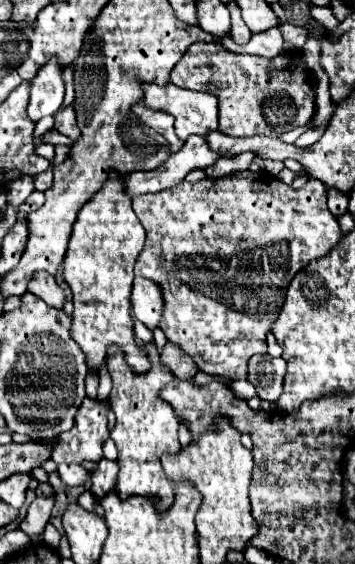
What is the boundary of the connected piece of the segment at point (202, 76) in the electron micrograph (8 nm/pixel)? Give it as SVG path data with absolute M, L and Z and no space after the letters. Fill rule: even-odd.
M196 42L192 44L184 58L174 66L170 74L170 82L180 88L192 88L198 92L210 92L218 98L220 104L220 132L228 136L280 136L282 132L290 132L298 126L304 126L314 114L312 86L310 86L310 70L304 66L302 56L296 54L296 62L280 72L268 74L269 59L256 55L241 55L228 52L218 42Z

